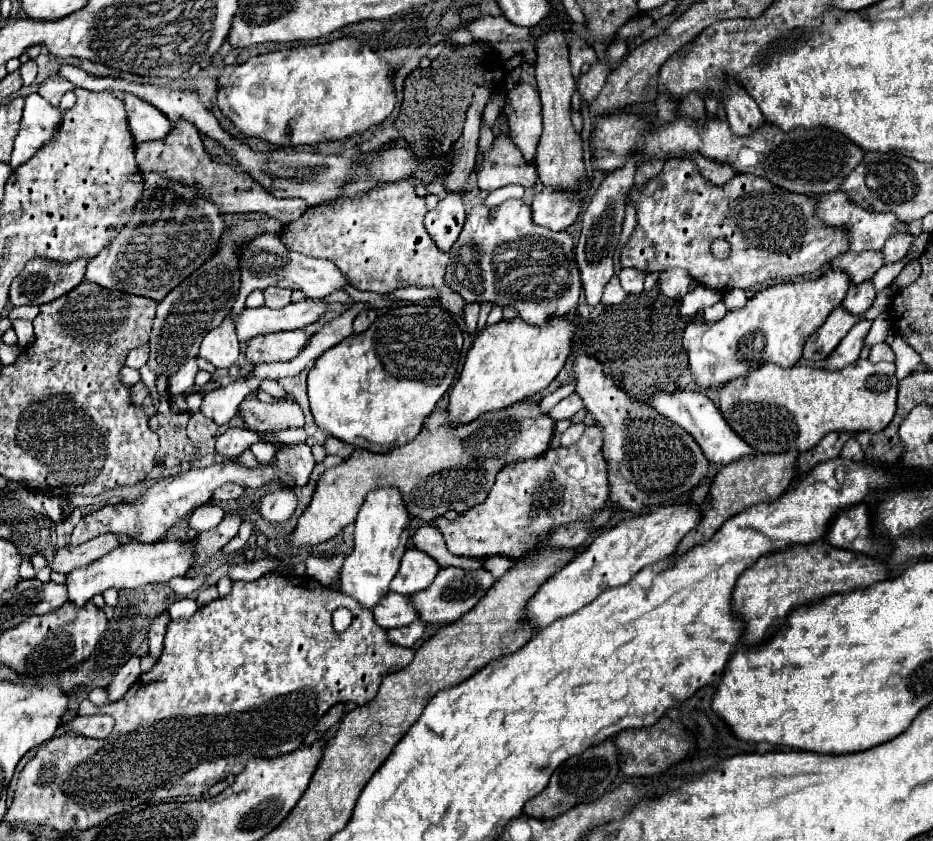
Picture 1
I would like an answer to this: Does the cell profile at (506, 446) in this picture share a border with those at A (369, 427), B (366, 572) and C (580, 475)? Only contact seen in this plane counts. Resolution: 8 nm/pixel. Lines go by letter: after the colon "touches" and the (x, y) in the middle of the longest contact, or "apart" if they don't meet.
A: touches (398, 445)
B: touches (398, 494)
C: touches (497, 473)

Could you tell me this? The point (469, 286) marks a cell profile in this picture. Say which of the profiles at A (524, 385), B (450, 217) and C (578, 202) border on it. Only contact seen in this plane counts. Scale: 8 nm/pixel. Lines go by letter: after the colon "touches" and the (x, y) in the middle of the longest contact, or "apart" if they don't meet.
A: touches (538, 325)
B: touches (459, 234)
C: touches (543, 226)

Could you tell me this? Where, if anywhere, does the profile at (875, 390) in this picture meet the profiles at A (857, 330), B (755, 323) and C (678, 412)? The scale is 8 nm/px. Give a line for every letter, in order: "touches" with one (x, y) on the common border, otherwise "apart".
A: touches (841, 368)
B: touches (757, 368)
C: touches (735, 431)

